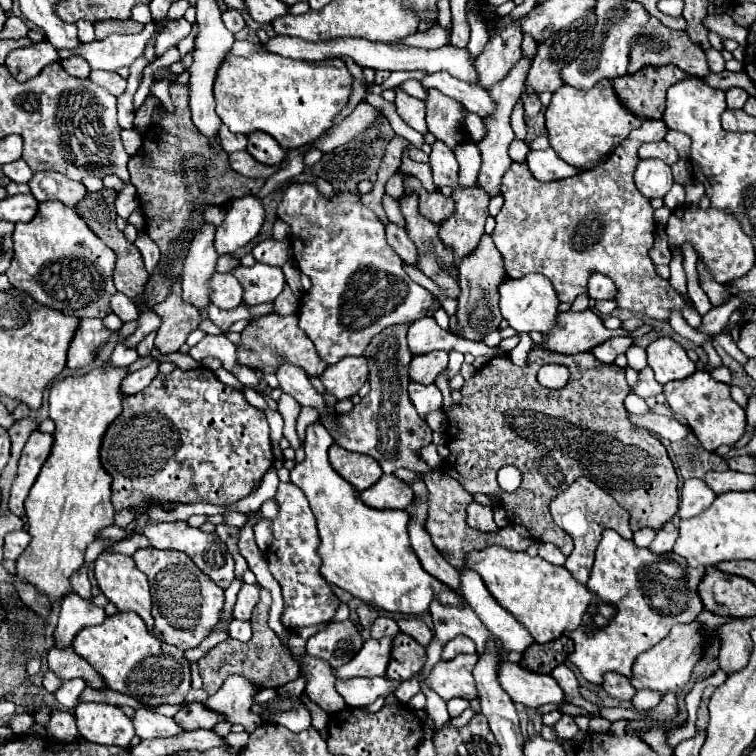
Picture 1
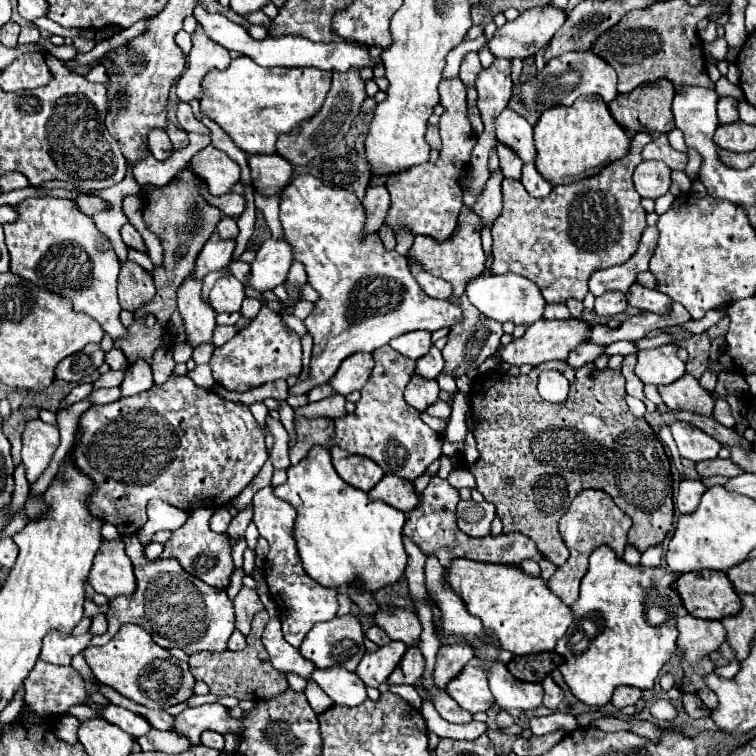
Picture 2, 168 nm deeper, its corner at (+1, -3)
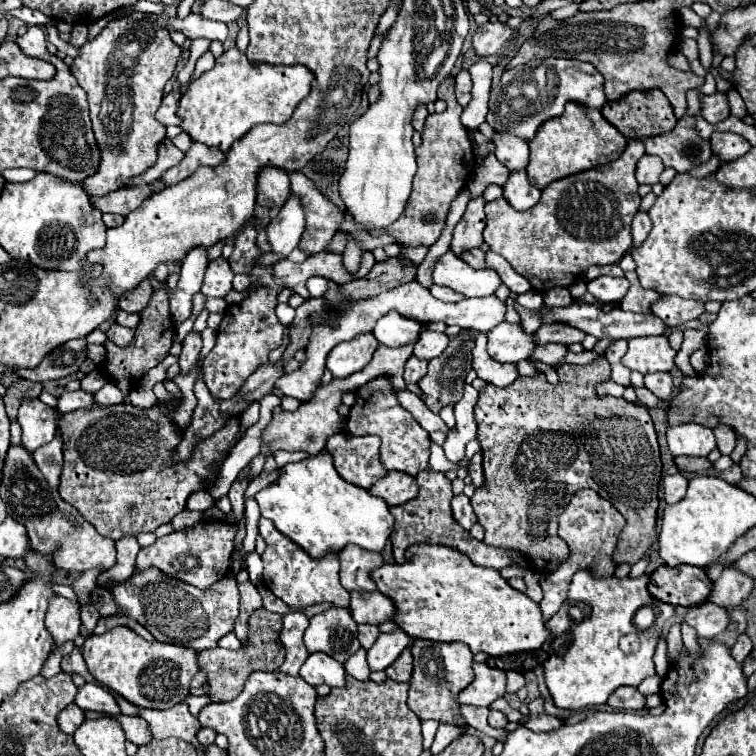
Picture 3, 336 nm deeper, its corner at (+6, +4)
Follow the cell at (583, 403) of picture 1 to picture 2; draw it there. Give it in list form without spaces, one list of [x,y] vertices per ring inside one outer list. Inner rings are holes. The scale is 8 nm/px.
[[[561,361],[537,365],[529,375],[517,377],[505,375],[501,371],[483,373],[483,379],[477,381],[469,393],[469,403],[477,419],[473,433],[479,449],[479,459],[469,467],[477,481],[475,489],[497,507],[497,515],[503,521],[503,533],[519,531],[527,535],[557,567],[561,567],[569,557],[569,551],[557,531],[557,521],[563,517],[575,495],[583,489],[603,489],[613,497],[615,505],[633,521],[633,527],[629,529],[629,543],[639,551],[659,545],[673,527],[673,477],[669,459],[649,423],[645,419],[635,419],[629,413],[625,397],[625,377],[621,371],[597,369],[593,363],[573,369]],[[543,369],[563,371],[571,383],[567,401],[549,403],[539,397],[537,377]],[[507,477],[511,477],[515,485],[505,487],[503,479]]]

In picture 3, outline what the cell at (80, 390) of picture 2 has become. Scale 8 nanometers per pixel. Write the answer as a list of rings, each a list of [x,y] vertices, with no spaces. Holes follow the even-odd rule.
[[[56,436],[50,444],[38,448],[32,456],[34,456],[40,472],[48,478],[50,486],[56,488],[60,484],[60,472],[62,472],[62,440],[60,440],[60,436]]]

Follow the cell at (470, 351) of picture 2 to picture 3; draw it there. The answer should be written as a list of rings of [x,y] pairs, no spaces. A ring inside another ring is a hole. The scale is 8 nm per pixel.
[[[462,330],[456,338],[452,338],[452,342],[448,344],[448,348],[442,352],[442,356],[436,356],[428,362],[428,372],[422,378],[422,382],[418,382],[420,392],[422,392],[422,402],[426,404],[428,410],[432,410],[434,414],[438,414],[444,406],[454,406],[462,394],[464,394],[464,378],[466,374],[472,370],[472,340],[466,334],[466,330]]]

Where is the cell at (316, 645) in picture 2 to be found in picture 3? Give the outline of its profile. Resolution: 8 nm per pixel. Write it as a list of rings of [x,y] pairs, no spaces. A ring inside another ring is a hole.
[[[330,608],[310,618],[304,632],[304,644],[308,652],[324,652],[334,660],[344,662],[358,648],[358,624],[352,620],[346,608]]]

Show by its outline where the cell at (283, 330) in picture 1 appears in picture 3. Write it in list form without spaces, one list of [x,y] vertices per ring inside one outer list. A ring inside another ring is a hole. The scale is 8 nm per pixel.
[[[246,226],[242,232],[236,234],[234,250],[228,258],[234,274],[248,274],[250,276],[250,294],[238,304],[226,308],[224,318],[216,332],[216,344],[204,358],[204,382],[212,398],[216,400],[230,400],[246,382],[246,378],[264,362],[268,362],[268,352],[282,346],[284,340],[284,326],[278,322],[274,308],[278,304],[278,294],[286,288],[286,284],[274,276],[274,264],[262,264],[260,256],[262,250],[256,244],[256,228]]]

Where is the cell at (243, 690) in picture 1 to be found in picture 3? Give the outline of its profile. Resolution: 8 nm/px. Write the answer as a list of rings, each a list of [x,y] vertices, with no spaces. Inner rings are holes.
[[[176,704],[170,710],[148,710],[140,708],[138,716],[146,720],[154,740],[180,738],[190,744],[196,744],[198,718],[190,714],[188,704]]]

